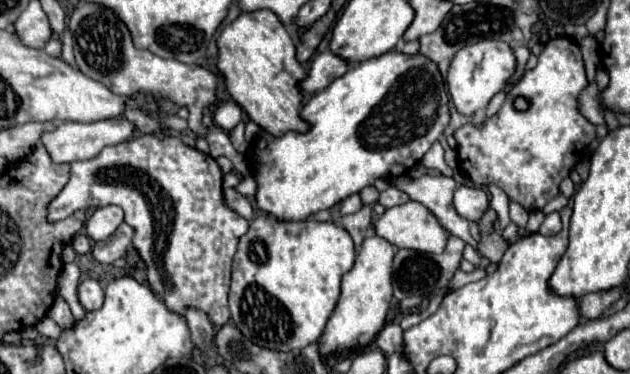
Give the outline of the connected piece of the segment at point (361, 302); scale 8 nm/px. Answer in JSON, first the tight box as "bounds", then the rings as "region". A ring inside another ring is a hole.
{"bounds":[319,236,395,356],"region":[[[379,236],[365,238],[361,252],[355,258],[355,266],[343,276],[341,298],[319,338],[321,356],[347,352],[351,348],[365,348],[379,334],[379,330],[385,324],[385,316],[393,298],[393,290],[391,290],[393,256],[395,256],[395,248],[387,240]]]}

